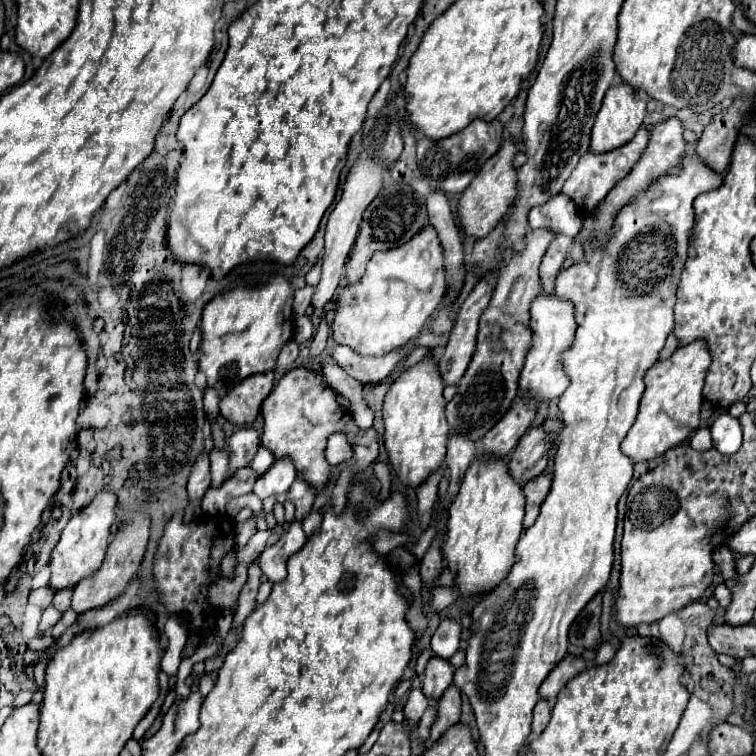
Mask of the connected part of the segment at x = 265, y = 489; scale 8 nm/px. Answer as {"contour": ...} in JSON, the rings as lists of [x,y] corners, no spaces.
{"contour":[[[277,458],[273,462],[273,466],[263,476],[259,476],[253,492],[261,500],[269,498],[271,494],[283,494],[289,490],[291,482],[295,478],[297,478],[297,470],[295,470],[293,460],[291,458]]]}

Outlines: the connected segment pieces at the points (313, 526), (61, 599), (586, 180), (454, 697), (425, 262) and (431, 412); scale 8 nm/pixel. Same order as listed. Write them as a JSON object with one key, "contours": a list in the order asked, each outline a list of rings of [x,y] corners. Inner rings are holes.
{"contours":[[[[311,510],[311,512],[303,518],[302,527],[303,530],[305,530],[305,534],[311,536],[311,534],[317,530],[319,522],[321,522],[321,512],[319,512],[319,510]]],[[[75,586],[65,588],[65,590],[61,590],[61,592],[57,592],[57,594],[55,594],[53,604],[55,604],[61,612],[65,612],[65,610],[71,606],[71,596],[73,596],[73,590],[75,590]]],[[[641,126],[631,142],[627,142],[615,150],[601,152],[601,154],[595,154],[595,152],[583,154],[583,158],[579,160],[579,164],[575,166],[575,170],[571,172],[571,176],[563,184],[563,192],[567,196],[571,196],[573,202],[577,202],[581,212],[595,208],[607,196],[607,190],[611,190],[611,186],[615,186],[615,182],[619,182],[619,178],[625,178],[627,170],[631,170],[631,166],[639,160],[643,146],[647,146],[647,138],[649,138],[649,130],[645,126]]],[[[449,686],[445,690],[445,694],[433,702],[435,708],[435,722],[431,726],[431,734],[429,740],[437,742],[439,736],[453,724],[459,722],[461,716],[461,696],[459,696],[459,688],[457,686]]],[[[431,224],[421,228],[419,234],[403,246],[375,252],[367,264],[365,276],[339,294],[339,306],[331,324],[333,338],[337,344],[345,344],[365,356],[383,356],[407,344],[421,332],[431,312],[441,304],[447,290],[445,272],[443,246]]],[[[423,356],[415,366],[405,368],[389,386],[383,404],[385,422],[385,446],[389,464],[397,472],[403,484],[417,488],[433,470],[437,470],[445,458],[445,444],[449,436],[449,424],[445,418],[447,400],[443,398],[445,382],[441,378],[437,360]]]]}

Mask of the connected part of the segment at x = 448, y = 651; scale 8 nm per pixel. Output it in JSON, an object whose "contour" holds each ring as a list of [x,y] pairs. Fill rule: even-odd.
{"contour":[[[441,616],[441,622],[431,638],[433,652],[449,660],[459,650],[459,642],[461,642],[461,622],[451,616]]]}

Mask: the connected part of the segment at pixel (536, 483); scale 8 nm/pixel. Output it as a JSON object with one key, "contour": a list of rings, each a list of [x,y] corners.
{"contour":[[[539,474],[537,478],[529,480],[523,486],[523,492],[525,492],[525,498],[527,498],[527,504],[525,504],[525,520],[523,520],[523,526],[525,528],[533,526],[533,522],[537,520],[539,508],[541,508],[545,496],[549,494],[549,488],[551,488],[551,474]]]}

